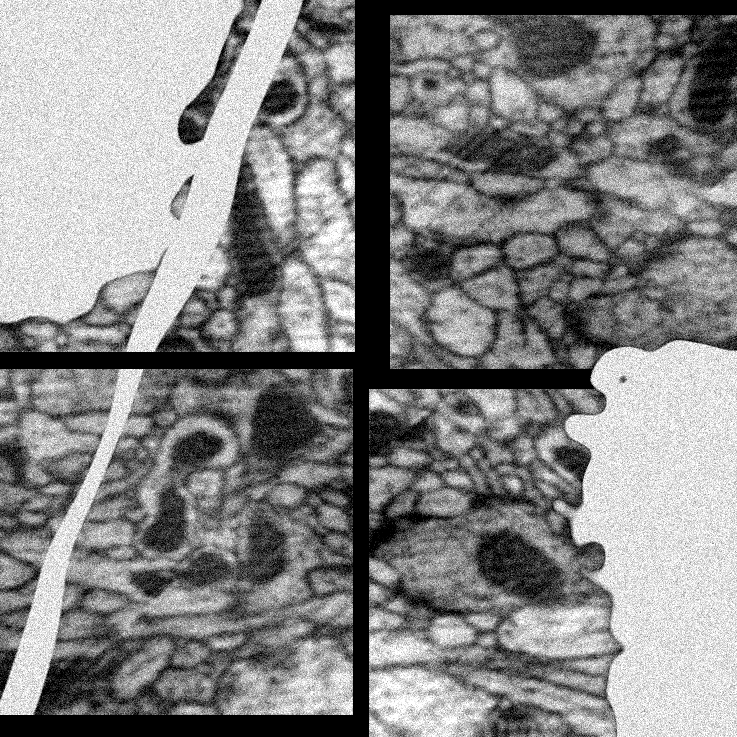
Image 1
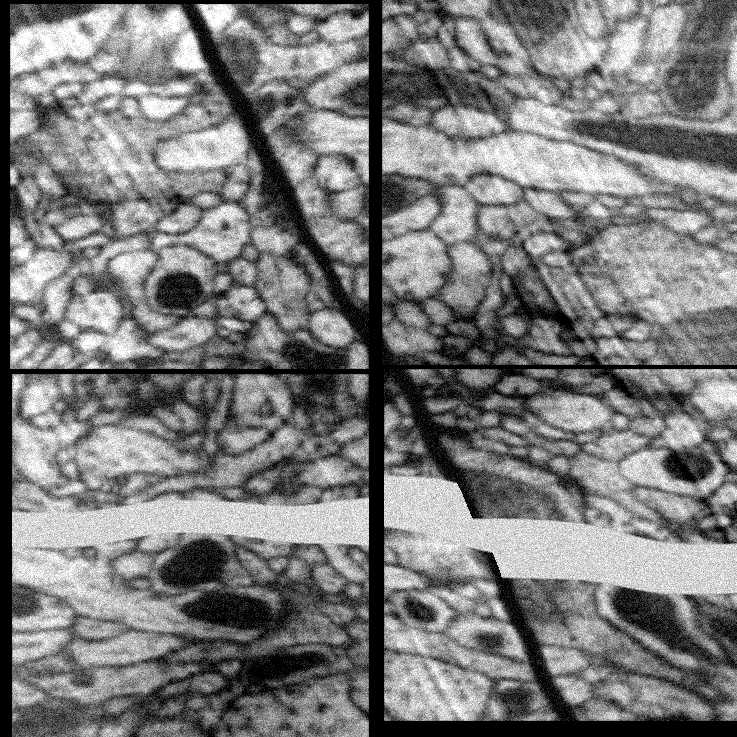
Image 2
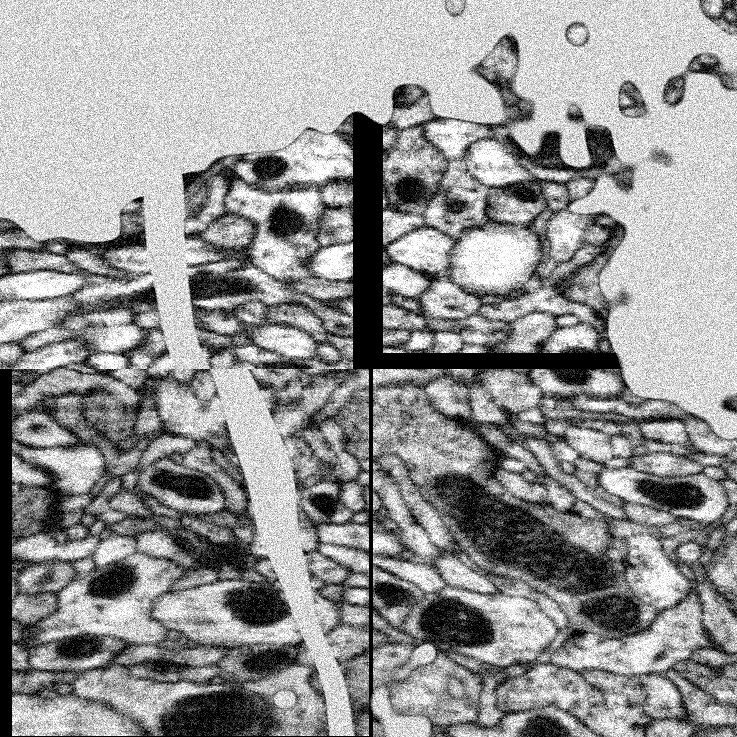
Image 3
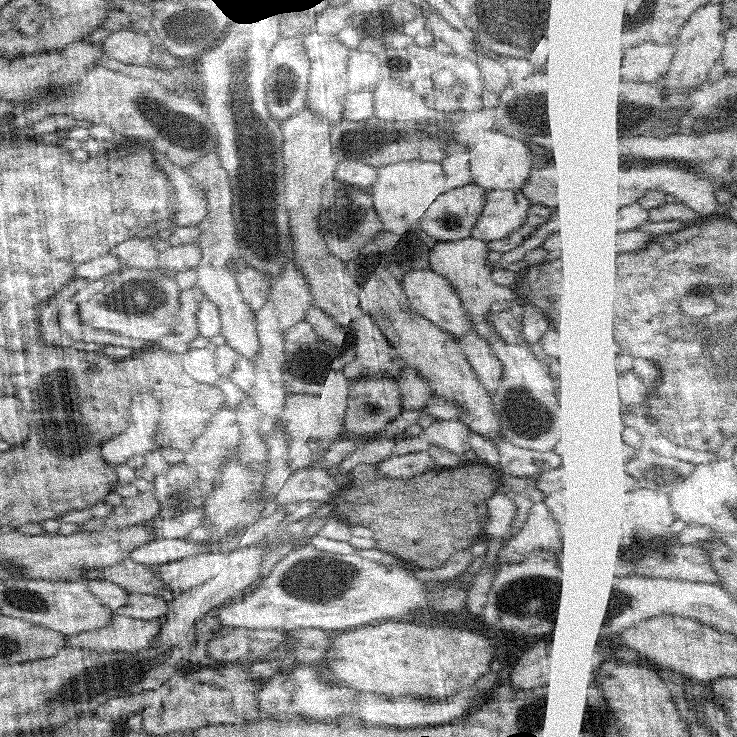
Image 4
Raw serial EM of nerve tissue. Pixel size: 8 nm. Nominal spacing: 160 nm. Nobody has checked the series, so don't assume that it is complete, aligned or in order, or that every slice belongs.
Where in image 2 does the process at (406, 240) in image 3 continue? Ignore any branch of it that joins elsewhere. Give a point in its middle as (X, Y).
(418, 265)

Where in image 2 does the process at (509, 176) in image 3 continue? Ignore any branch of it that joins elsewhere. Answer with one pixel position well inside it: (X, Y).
(486, 190)

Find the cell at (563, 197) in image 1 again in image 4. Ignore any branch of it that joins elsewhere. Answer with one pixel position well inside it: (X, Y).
(405, 194)

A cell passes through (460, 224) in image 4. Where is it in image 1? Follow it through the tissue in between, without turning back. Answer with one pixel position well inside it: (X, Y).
(471, 262)

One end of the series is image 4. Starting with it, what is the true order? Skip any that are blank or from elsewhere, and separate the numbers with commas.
4, 1, 2, 3

